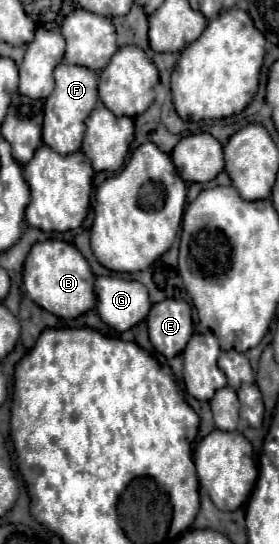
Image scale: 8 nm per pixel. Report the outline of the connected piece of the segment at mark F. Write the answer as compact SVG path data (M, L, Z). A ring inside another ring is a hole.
M61 62L55 70L55 90L45 100L45 120L43 120L43 142L57 150L59 154L71 154L81 148L85 118L97 104L97 74L85 70L85 66L69 66Z

